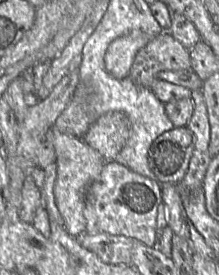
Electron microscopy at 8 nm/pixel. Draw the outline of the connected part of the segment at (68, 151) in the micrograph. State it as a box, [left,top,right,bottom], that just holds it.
[46,129,106,237]

